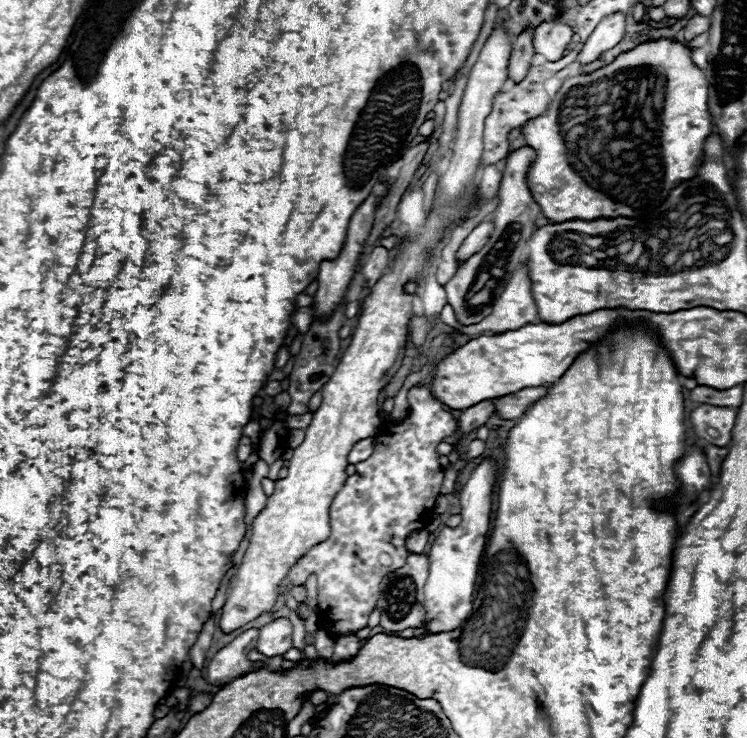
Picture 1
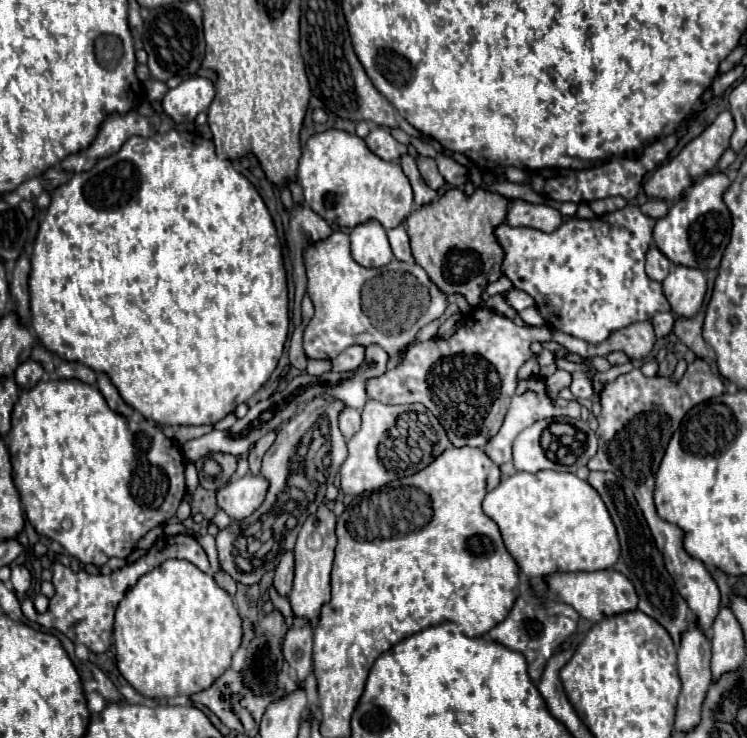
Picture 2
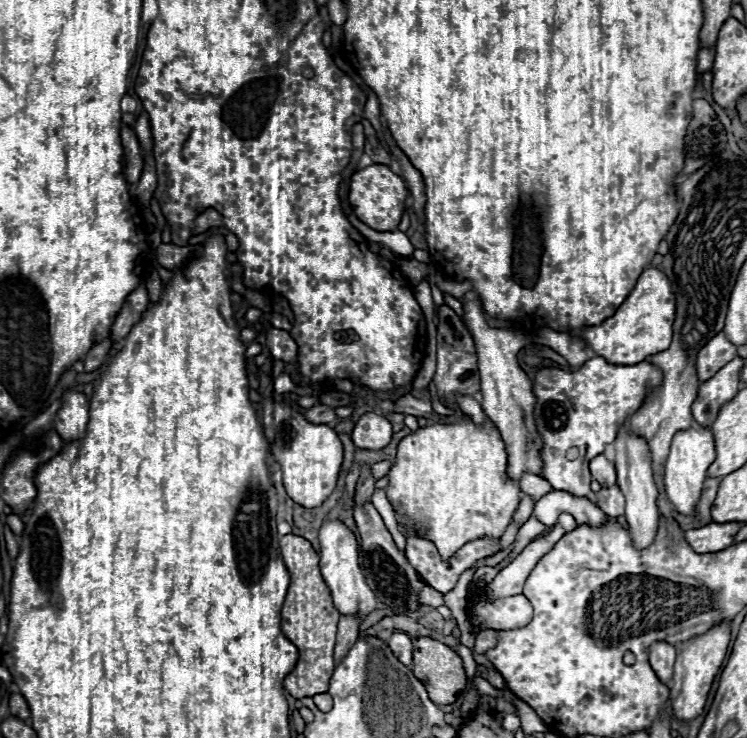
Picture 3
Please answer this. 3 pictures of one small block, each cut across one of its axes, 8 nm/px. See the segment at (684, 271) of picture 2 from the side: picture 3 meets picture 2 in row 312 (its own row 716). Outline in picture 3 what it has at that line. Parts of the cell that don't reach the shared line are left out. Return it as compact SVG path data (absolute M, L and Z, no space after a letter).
M720 622L718 626L690 638L682 644L680 652L676 654L674 676L670 680L670 700L672 700L674 716L678 720L688 722L688 720L696 718L698 714L702 714L710 686L712 686L712 680L724 662L728 642L730 642L730 622Z

